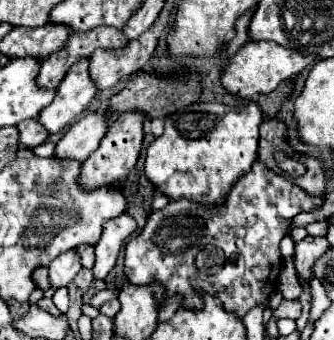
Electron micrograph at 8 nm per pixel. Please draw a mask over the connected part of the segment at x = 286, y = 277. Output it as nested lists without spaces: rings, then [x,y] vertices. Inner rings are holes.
[[[287,257],[283,261],[283,271],[279,275],[279,289],[285,299],[299,299],[299,295],[301,295],[301,283],[295,275],[295,267],[293,267],[291,257]]]

